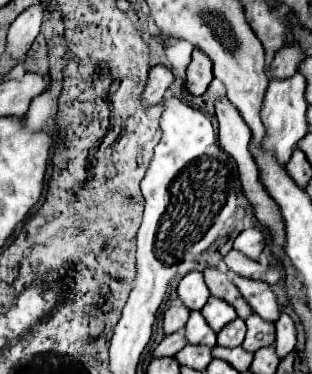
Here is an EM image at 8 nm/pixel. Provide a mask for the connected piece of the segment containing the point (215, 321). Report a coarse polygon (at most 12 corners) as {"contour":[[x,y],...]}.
{"contour":[[208,299],[202,315],[214,331],[238,317],[226,301]]}

